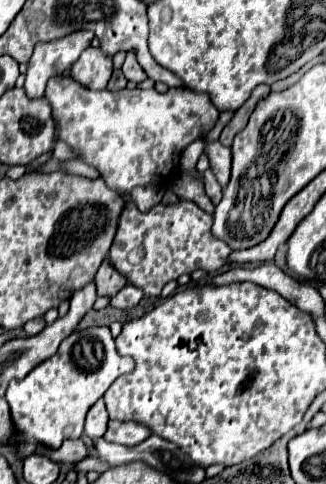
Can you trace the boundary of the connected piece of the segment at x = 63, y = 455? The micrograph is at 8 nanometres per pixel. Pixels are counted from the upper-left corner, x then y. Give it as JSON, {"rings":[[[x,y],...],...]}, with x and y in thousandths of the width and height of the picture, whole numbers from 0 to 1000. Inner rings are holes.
{"rings":[[[242,905],[242,909],[199,909],[181,930],[144,930],[144,926],[138,926],[138,930],[113,930],[113,934],[150,942],[150,946],[169,950],[169,955],[212,955],[212,959],[230,959],[230,955],[261,950],[261,946],[285,934],[285,921],[267,926],[267,917]]]}

